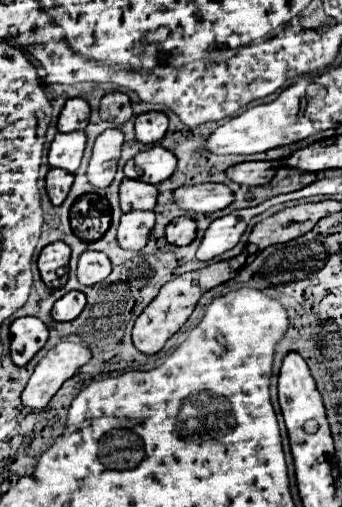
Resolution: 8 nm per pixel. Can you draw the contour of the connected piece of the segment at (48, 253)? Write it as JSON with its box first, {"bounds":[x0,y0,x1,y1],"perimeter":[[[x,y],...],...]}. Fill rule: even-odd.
{"bounds":[37,243,71,289],"perimeter":[[[51,243],[41,251],[37,265],[41,271],[41,279],[47,287],[59,289],[67,283],[69,257],[71,257],[71,249],[65,243]]]}

